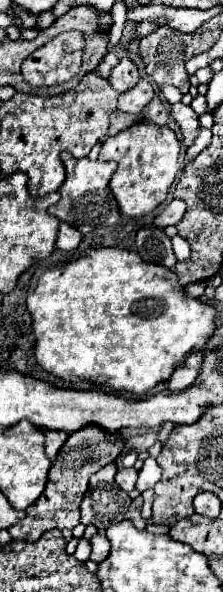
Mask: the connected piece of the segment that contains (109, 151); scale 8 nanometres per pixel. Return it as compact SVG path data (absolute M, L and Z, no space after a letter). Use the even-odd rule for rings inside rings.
M152 122L134 124L114 138L104 140L100 148L100 160L114 160L118 164L110 180L110 190L124 216L146 216L166 200L168 188L178 174L178 154L180 142L176 134L168 126L158 126Z

